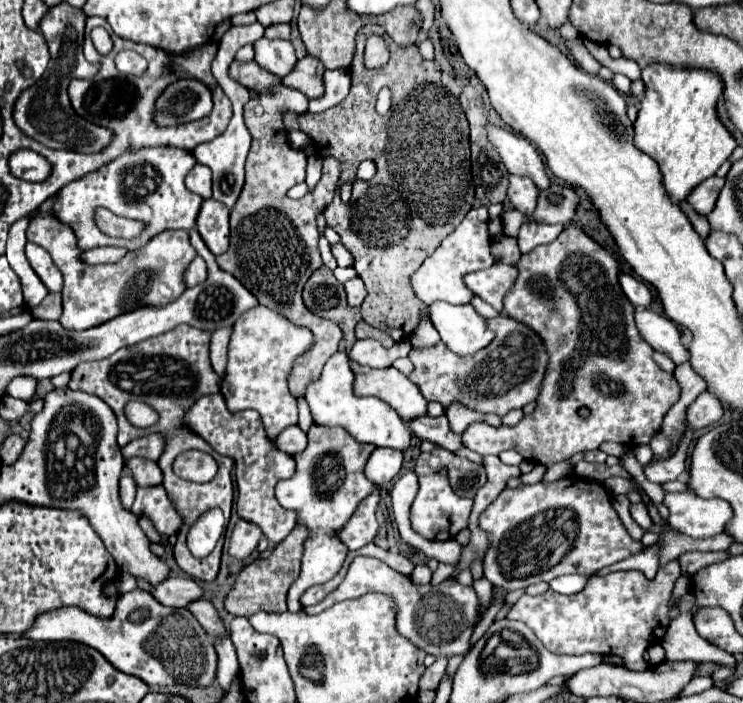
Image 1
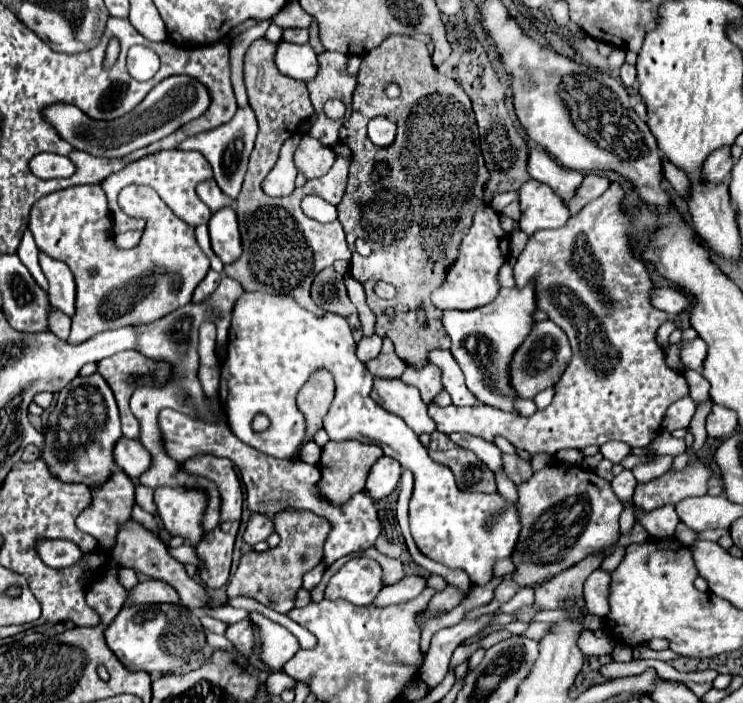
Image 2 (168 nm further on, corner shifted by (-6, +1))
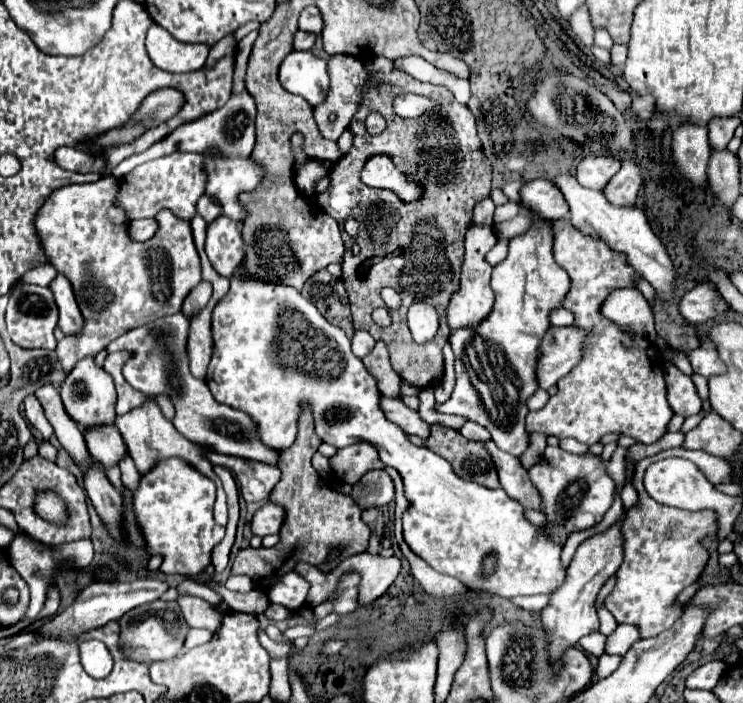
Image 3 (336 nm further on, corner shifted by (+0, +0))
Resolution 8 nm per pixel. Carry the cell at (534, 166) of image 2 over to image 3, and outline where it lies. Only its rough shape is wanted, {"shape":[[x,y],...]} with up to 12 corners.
{"shape":[[574,176],[552,182],[570,222],[624,252],[668,300],[676,274],[640,208],[610,206]]}

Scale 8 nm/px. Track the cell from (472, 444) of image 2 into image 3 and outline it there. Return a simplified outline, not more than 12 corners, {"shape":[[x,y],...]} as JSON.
{"shape":[[492,440],[500,486],[524,508],[540,510],[540,496],[520,460]]}

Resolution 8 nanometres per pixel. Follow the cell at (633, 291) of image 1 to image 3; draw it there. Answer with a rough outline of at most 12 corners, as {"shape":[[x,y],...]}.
{"shape":[[696,284],[678,302],[690,322],[708,322],[726,310],[710,284]]}

